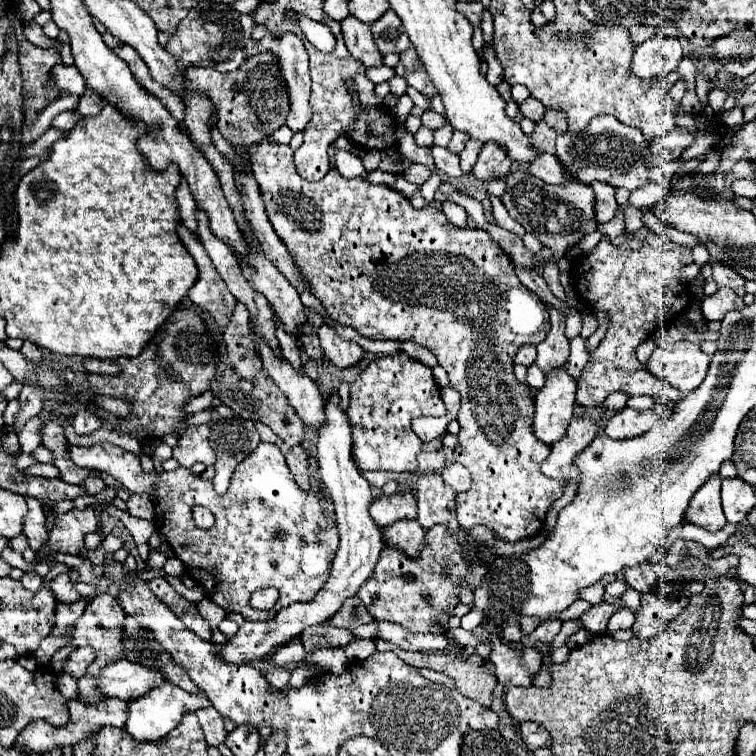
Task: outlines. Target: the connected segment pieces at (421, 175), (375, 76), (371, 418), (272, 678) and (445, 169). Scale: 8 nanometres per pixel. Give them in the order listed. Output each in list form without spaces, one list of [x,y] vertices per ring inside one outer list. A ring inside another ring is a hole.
[[[411,165],[411,167],[405,171],[405,179],[407,179],[409,183],[415,183],[415,185],[425,183],[429,177],[431,177],[431,171],[429,171],[425,165]]]
[[[387,65],[367,69],[367,77],[369,77],[375,85],[377,85],[377,83],[383,83],[383,81],[387,81],[387,79],[391,79],[393,75],[395,75],[395,71],[393,71],[391,67],[387,67]]]
[[[403,351],[397,355],[383,355],[367,365],[367,369],[351,383],[351,397],[349,397],[349,419],[353,425],[353,459],[361,471],[417,471],[417,455],[425,451],[427,443],[423,443],[415,431],[411,429],[411,421],[423,415],[443,415],[447,411],[441,395],[439,385],[433,381],[433,373],[421,361],[407,357]]]
[[[275,669],[271,673],[267,673],[265,677],[269,677],[269,683],[275,687],[275,689],[285,689],[289,685],[289,677],[291,673],[287,669]]]
[[[433,147],[433,159],[435,159],[435,167],[437,171],[445,173],[447,177],[461,177],[463,171],[459,167],[459,157],[455,153],[451,153],[445,147]]]

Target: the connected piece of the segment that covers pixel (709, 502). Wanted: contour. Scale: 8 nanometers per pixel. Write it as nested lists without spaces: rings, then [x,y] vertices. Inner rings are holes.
[[[715,473],[709,481],[693,495],[685,519],[707,531],[719,531],[725,527],[725,515],[721,509],[721,475]]]

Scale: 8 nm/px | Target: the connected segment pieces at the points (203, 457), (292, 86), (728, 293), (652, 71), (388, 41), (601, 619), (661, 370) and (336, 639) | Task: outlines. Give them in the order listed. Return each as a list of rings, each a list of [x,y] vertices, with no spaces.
[[[191,425],[181,437],[177,447],[173,449],[173,459],[179,461],[181,467],[191,467],[193,463],[215,463],[215,451],[209,443],[211,429],[207,425]]]
[[[241,14],[239,17],[244,35],[243,35],[243,50],[249,57],[251,55],[257,55],[257,53],[263,53],[263,51],[273,51],[273,55],[277,57],[279,65],[281,65],[281,71],[283,71],[283,77],[289,85],[289,97],[291,97],[291,111],[289,111],[289,117],[287,117],[287,125],[293,129],[293,131],[303,131],[305,125],[311,121],[311,115],[313,115],[313,109],[309,105],[309,87],[311,87],[311,79],[309,79],[309,63],[307,63],[307,49],[303,45],[303,41],[295,35],[295,33],[283,33],[281,37],[273,37],[271,33],[267,33],[261,41],[254,42],[251,38],[253,29],[253,18],[249,15]]]
[[[723,287],[717,293],[705,295],[701,299],[701,313],[707,321],[721,321],[721,317],[725,317],[727,311],[741,309],[743,305],[743,299],[733,289]]]
[[[657,35],[635,49],[631,69],[633,73],[637,73],[637,77],[645,77],[645,79],[665,77],[673,69],[677,69],[681,57],[683,57],[683,49],[677,37]]]
[[[391,9],[383,17],[379,17],[379,21],[375,21],[371,25],[371,31],[373,31],[373,39],[383,55],[387,55],[391,51],[403,53],[411,45],[407,33],[405,33],[405,27],[401,25],[401,19]]]
[[[599,603],[599,605],[593,605],[587,613],[583,613],[579,617],[579,621],[583,623],[583,627],[591,633],[603,633],[605,631],[605,625],[609,621],[609,617],[615,613],[617,609],[609,603]]]
[[[677,341],[659,345],[649,361],[649,371],[675,387],[681,395],[691,393],[701,385],[709,369],[711,355],[703,353],[697,343]]]
[[[321,623],[305,629],[301,633],[301,641],[307,651],[313,651],[317,647],[345,647],[353,641],[353,635],[349,629],[339,629],[329,623]]]

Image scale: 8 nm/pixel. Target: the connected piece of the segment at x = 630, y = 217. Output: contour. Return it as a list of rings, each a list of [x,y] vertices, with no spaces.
[[[629,209],[627,217],[625,217],[625,223],[627,223],[627,231],[639,231],[643,227],[641,213],[637,209]]]

